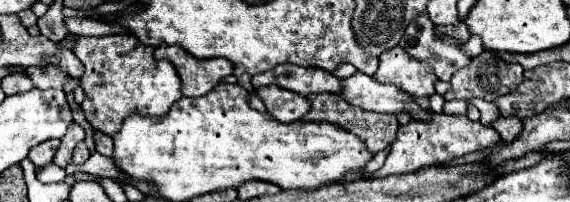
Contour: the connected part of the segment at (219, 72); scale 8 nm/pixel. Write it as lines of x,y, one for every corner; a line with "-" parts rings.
162,44
154,50
156,60
170,60
176,66
176,72
182,80
184,96
204,96
224,78
232,74
232,64
226,58
210,58
200,60
182,50
182,46

